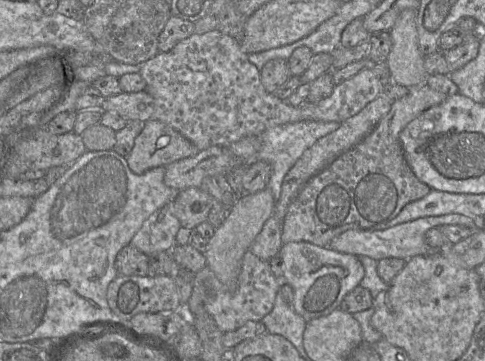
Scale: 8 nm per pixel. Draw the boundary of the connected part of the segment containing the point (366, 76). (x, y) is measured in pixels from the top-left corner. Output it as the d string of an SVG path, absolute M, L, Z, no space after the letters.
M213 30L204 34L192 34L178 42L168 52L159 52L141 64L140 75L146 82L145 91L154 99L152 119L157 119L182 134L200 151L212 146L228 146L248 136L261 136L264 131L287 123L314 120L344 122L359 113L382 92L382 84L370 66L352 78L336 85L332 94L318 102L305 101L299 106L290 105L265 90L261 82L261 71L249 61L239 40Z

